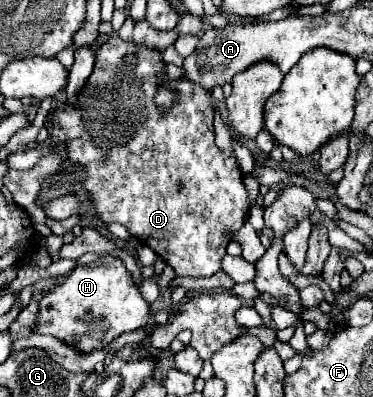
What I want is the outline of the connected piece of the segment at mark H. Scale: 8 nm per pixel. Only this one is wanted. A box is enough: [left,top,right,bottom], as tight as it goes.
[34,257,148,353]

